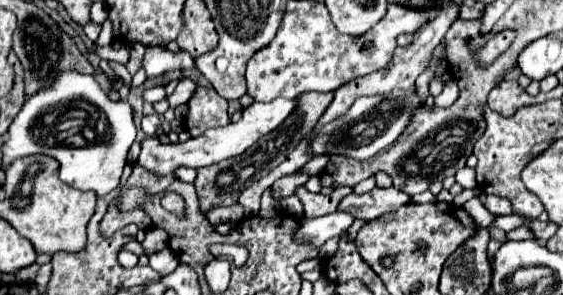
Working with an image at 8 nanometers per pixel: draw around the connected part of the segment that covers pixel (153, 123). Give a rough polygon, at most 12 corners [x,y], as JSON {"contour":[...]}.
{"contour":[[145,115],[141,119],[141,131],[155,135],[159,129],[157,115]]}

